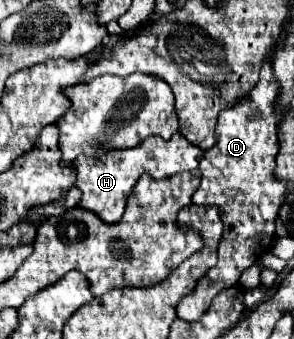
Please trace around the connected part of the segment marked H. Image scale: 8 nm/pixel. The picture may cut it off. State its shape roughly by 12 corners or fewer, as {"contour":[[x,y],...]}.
{"contour":[[176,133],[72,167],[80,207],[118,223],[142,173],[194,171],[202,149]]}

